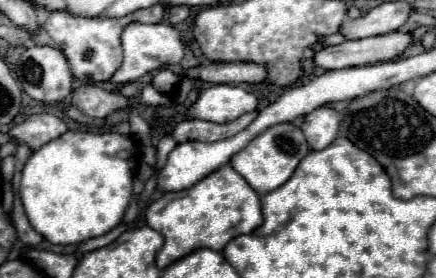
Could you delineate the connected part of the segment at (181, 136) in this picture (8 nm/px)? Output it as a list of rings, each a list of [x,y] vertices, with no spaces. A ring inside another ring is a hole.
[[[253,110],[249,114],[243,114],[241,118],[237,118],[233,122],[225,122],[225,124],[215,124],[215,122],[205,122],[205,120],[181,122],[173,130],[173,138],[177,142],[187,142],[187,140],[217,142],[217,140],[225,140],[225,138],[245,130],[257,118],[257,114],[259,114],[259,110]]]

